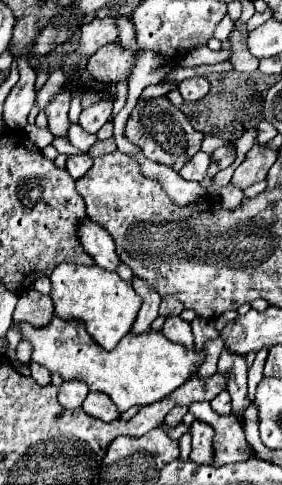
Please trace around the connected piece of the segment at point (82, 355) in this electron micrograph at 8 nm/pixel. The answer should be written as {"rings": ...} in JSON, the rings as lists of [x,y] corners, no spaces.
{"rings":[[[58,316],[46,328],[30,328],[30,324],[16,324],[22,332],[22,340],[32,342],[32,362],[46,366],[50,372],[58,372],[64,380],[84,380],[92,392],[104,392],[112,398],[120,412],[132,406],[148,406],[176,388],[180,388],[190,376],[198,374],[200,364],[206,358],[204,350],[188,350],[182,344],[166,340],[162,332],[148,330],[144,334],[128,332],[114,350],[104,350],[86,332],[84,326],[64,322]]]}

